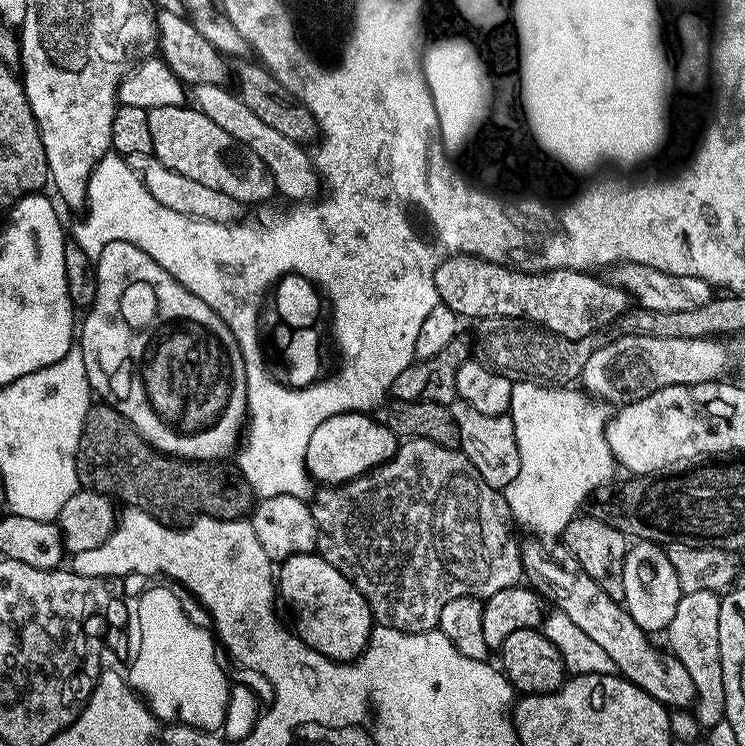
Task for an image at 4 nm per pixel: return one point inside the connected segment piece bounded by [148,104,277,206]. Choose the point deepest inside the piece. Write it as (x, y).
(184, 139)

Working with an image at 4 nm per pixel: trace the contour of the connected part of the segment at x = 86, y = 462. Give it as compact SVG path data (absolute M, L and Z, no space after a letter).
M103 402L93 403L88 409L76 451L76 473L81 489L97 492L121 505L128 504L124 506L129 509L148 512L154 519L169 526L184 526L202 516L215 520L243 520L253 511L252 488L239 471L227 472L222 465L220 462L206 460L181 460L178 456L168 456L156 451L144 441L144 436L138 434L136 427L128 419Z

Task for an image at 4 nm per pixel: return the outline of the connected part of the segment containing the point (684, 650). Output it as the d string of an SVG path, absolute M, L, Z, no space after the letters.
M708 590L685 592L678 602L673 621L666 631L667 647L673 656L686 666L690 678L694 681L696 703L694 715L701 729L710 730L721 723L726 716L726 686L722 674L722 658L718 650L718 614L720 596Z

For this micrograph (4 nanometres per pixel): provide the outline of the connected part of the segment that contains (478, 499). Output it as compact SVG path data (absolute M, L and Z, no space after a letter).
M405 439L386 463L380 464L344 484L317 487L311 497L310 507L318 530L316 552L323 560L330 562L330 566L334 566L334 570L342 573L360 591L362 598L366 598L372 611L373 621L381 628L393 628L403 632L430 632L439 625L442 606L446 606L446 602L463 596L487 598L496 594L498 590L521 583L524 570L522 544L519 539L516 541L516 536L512 533L514 521L510 506L506 502L503 491L491 488L480 477L478 470L470 462L470 458L466 458L466 454L459 448L438 446L438 442L429 440Z

